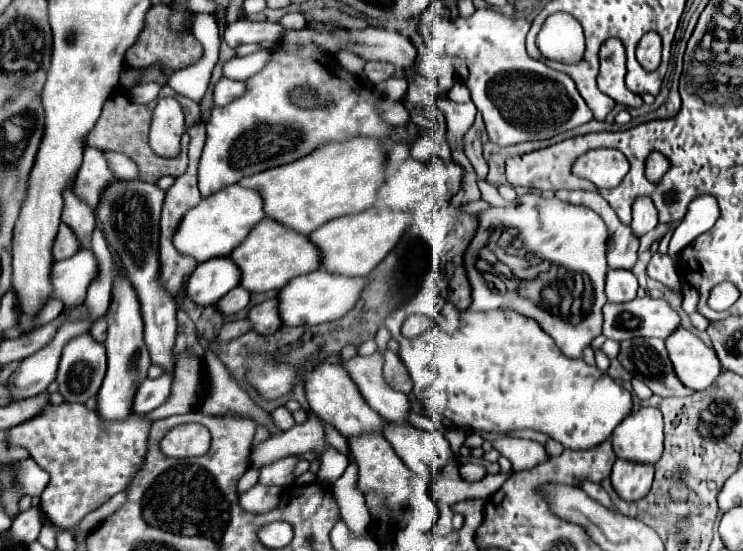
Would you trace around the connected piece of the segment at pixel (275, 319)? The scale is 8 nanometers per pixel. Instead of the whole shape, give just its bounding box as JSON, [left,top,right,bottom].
[247,299,283,335]

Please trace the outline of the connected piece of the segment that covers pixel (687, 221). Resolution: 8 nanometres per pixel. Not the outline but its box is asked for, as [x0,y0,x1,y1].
[669,195,719,259]

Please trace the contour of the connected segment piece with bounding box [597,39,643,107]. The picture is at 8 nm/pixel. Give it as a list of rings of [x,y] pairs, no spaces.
[[[607,39],[599,51],[599,89],[625,107],[641,107],[643,99],[625,87],[625,47],[619,39]]]

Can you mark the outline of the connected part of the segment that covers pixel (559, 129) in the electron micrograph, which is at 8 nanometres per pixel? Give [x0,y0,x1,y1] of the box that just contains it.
[433,9,593,145]

